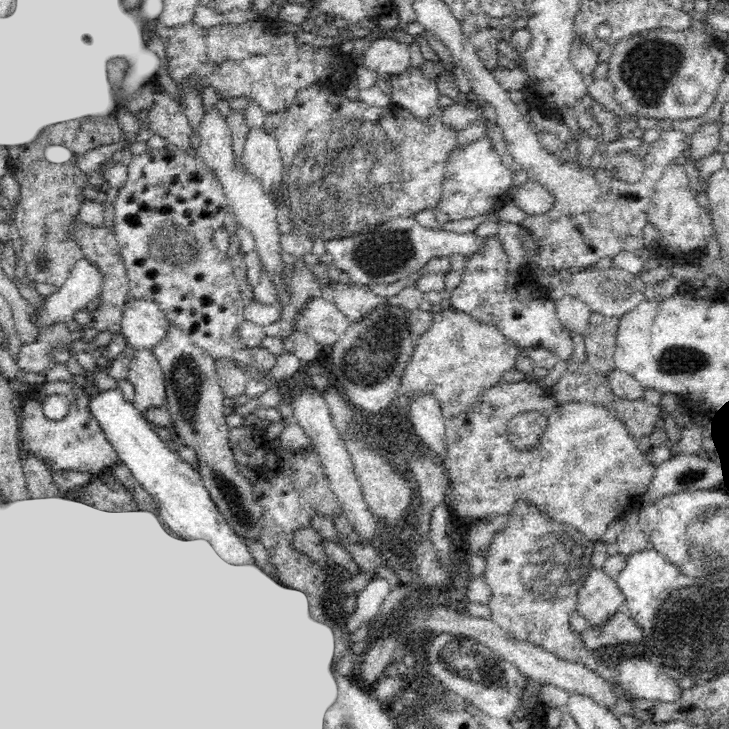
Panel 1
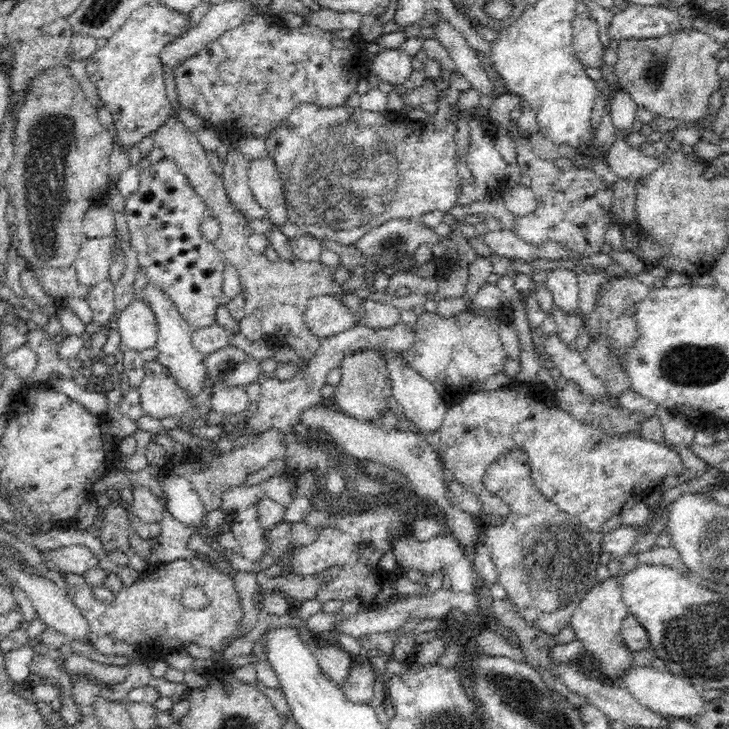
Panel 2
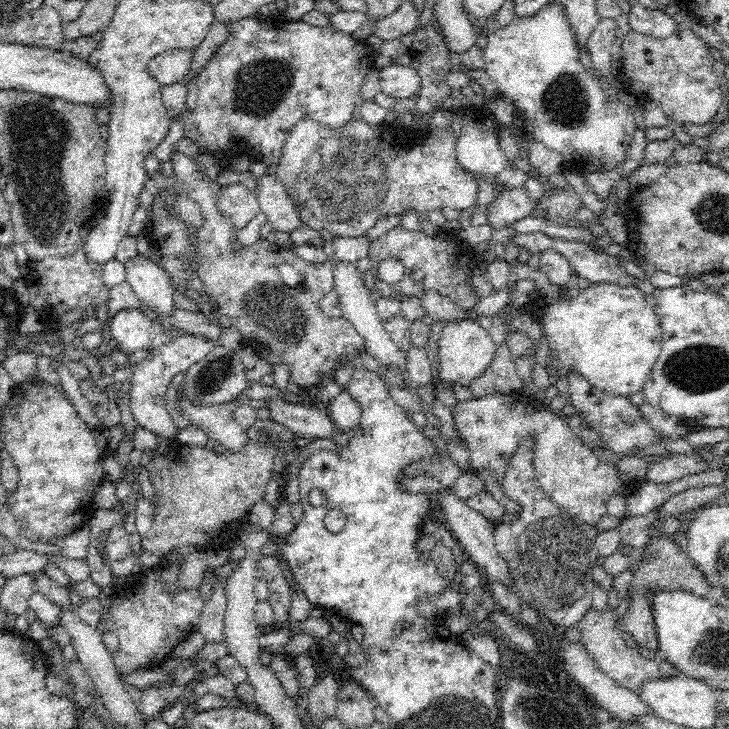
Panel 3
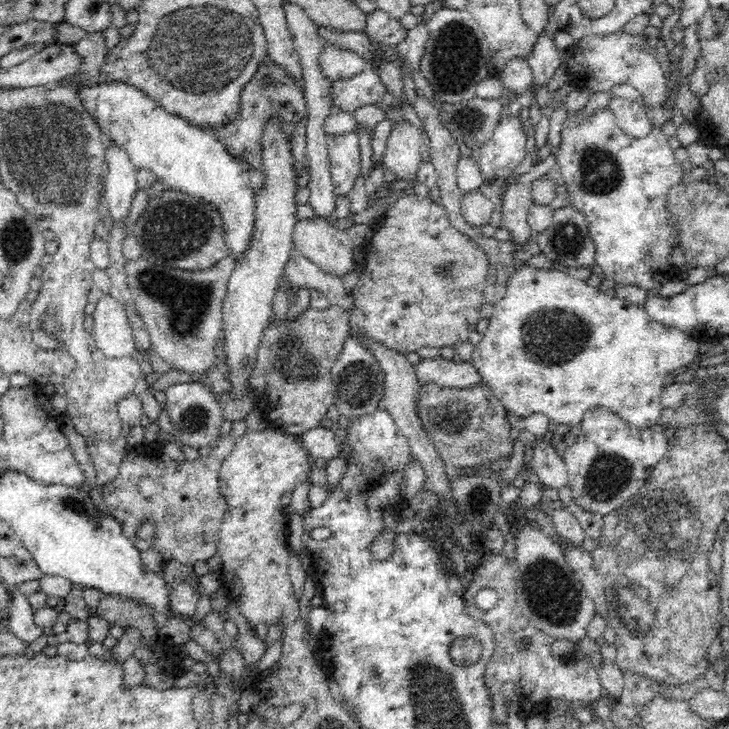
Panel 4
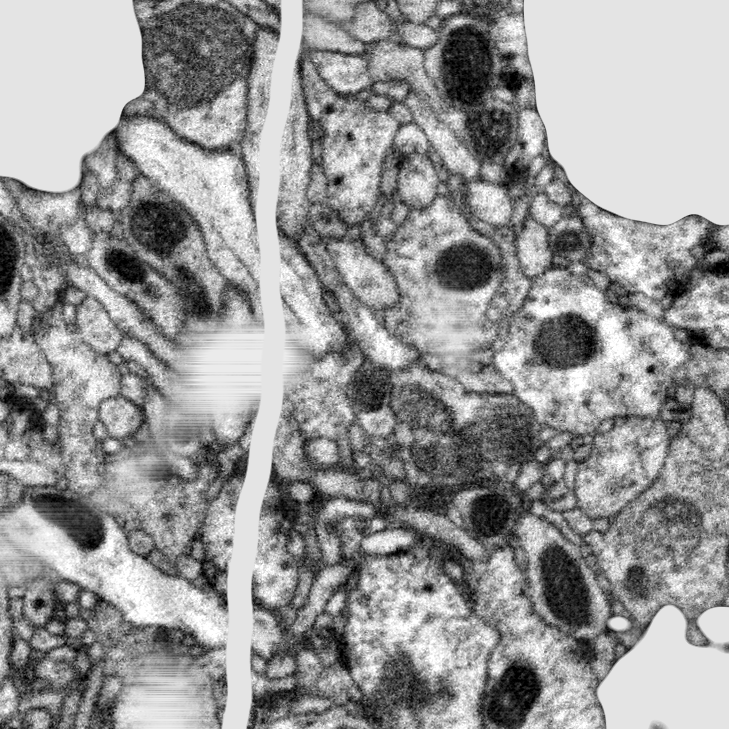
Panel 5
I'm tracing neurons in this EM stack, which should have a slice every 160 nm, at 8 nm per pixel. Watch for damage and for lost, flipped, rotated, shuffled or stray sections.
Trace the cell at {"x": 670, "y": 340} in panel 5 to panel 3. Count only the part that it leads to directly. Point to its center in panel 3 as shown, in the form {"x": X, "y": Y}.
{"x": 609, "y": 335}

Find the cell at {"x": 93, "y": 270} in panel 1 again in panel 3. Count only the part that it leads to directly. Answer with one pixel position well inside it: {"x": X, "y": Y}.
{"x": 152, "y": 19}

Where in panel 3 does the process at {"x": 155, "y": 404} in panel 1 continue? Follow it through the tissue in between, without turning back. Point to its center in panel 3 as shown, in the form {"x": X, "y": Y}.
{"x": 218, "y": 421}

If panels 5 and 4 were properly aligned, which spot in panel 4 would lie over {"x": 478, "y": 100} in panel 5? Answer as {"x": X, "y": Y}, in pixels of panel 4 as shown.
{"x": 464, "y": 99}

